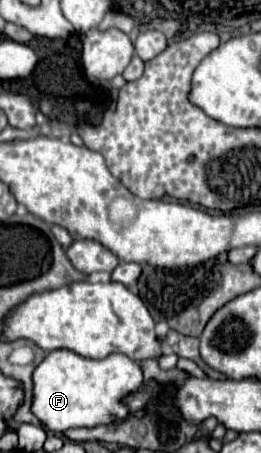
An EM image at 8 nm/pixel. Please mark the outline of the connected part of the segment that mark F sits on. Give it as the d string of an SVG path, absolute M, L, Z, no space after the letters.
M57 349L47 353L33 371L31 413L55 433L63 433L71 427L109 425L113 419L123 419L127 415L127 407L121 401L127 393L139 391L141 385L141 367L127 355L111 353L109 357L95 361L69 349Z

